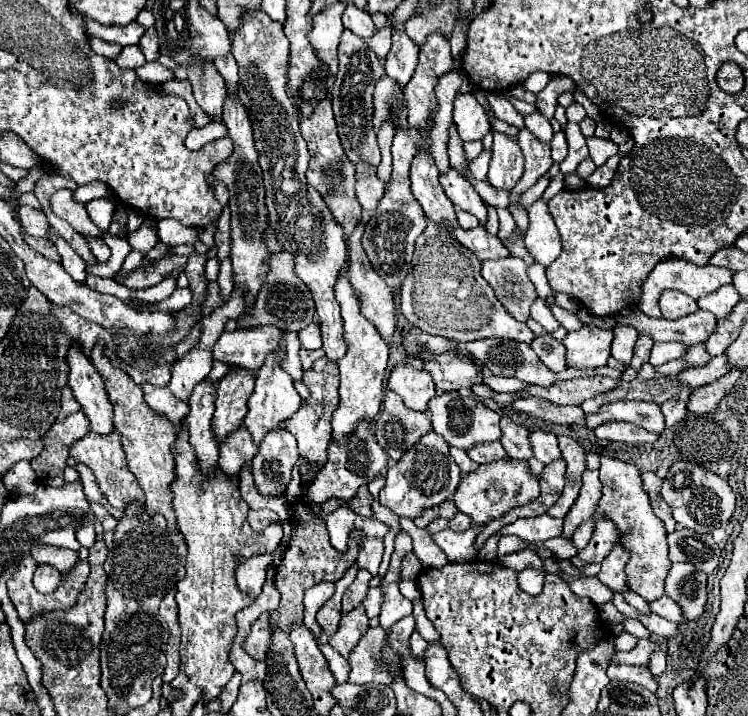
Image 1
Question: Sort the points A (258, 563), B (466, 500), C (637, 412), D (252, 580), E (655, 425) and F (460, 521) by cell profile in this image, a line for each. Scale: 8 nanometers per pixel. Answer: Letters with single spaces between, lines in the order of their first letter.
A D
B
C E
F

